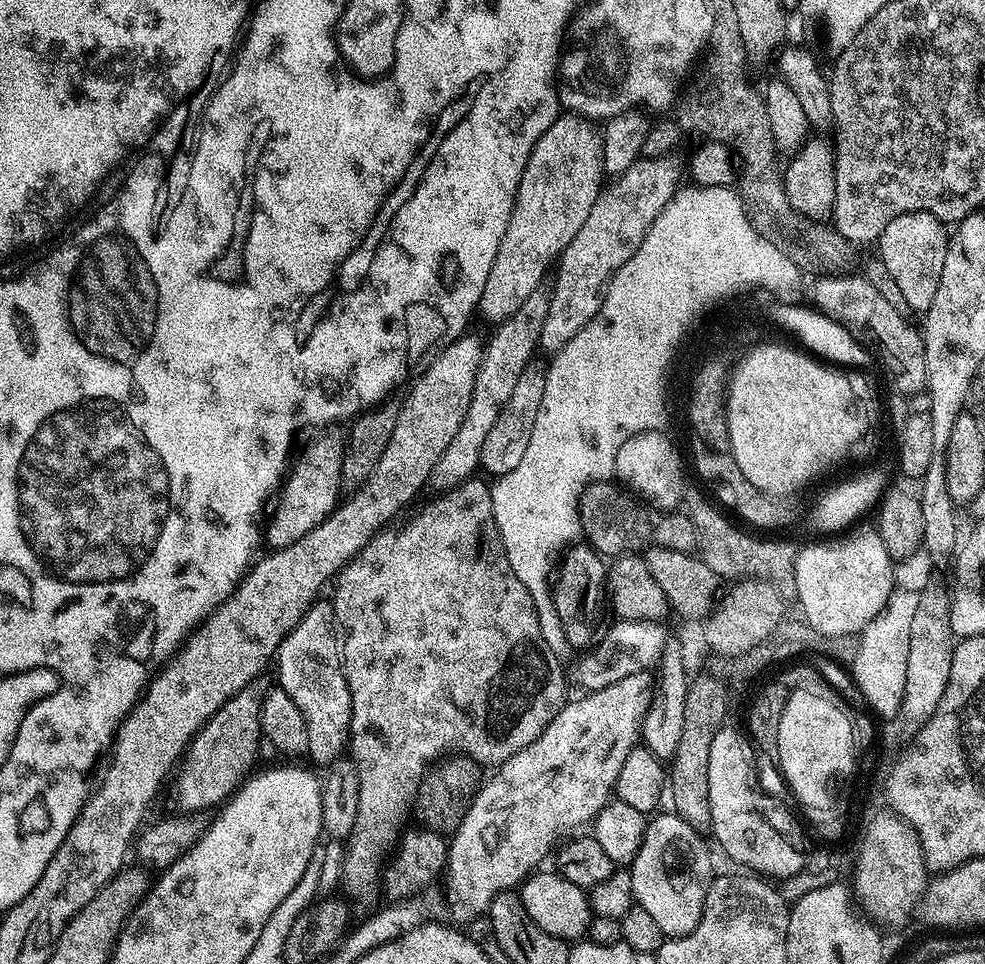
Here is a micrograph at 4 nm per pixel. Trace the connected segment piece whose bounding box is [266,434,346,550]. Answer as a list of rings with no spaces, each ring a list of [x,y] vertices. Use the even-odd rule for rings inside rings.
[[[320,434],[313,444],[308,444],[304,448],[304,453],[300,457],[295,457],[294,463],[291,465],[290,471],[287,473],[286,479],[283,481],[282,487],[278,492],[278,501],[276,506],[276,517],[272,520],[272,525],[266,528],[266,544],[269,549],[285,548],[294,542],[298,542],[298,538],[302,538],[302,534],[310,534],[310,530],[314,530],[314,526],[318,522],[316,516],[316,500],[329,500],[329,505],[335,506],[341,503],[342,485],[344,483],[344,453],[346,444],[343,439],[340,440],[336,436],[324,436],[328,434]]]

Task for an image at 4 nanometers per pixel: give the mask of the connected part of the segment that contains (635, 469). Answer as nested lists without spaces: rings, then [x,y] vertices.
[[[652,429],[624,440],[618,448],[614,470],[615,477],[621,485],[626,484],[624,486],[633,495],[643,503],[648,502],[660,509],[660,512],[675,511],[683,501],[685,487],[680,454],[665,434],[665,431]]]

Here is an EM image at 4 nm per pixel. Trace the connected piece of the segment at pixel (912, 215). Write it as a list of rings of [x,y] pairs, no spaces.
[[[903,212],[898,218],[882,230],[878,241],[878,258],[890,270],[890,278],[894,278],[901,290],[902,298],[906,298],[909,309],[923,314],[930,310],[930,302],[934,302],[934,294],[938,294],[938,282],[942,278],[942,266],[946,262],[949,233],[944,221],[929,212]]]

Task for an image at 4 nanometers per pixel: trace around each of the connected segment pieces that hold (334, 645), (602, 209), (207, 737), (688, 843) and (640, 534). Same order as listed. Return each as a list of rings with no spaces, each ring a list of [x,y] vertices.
[[[324,598],[317,599],[280,643],[274,660],[280,663],[279,687],[284,688],[290,698],[294,698],[294,706],[298,706],[298,710],[302,710],[302,718],[306,718],[310,760],[325,766],[337,763],[350,744],[352,703],[342,663],[342,644],[338,639],[335,607],[329,601],[327,604]]]
[[[672,156],[647,157],[633,162],[624,172],[615,177],[614,184],[607,183],[600,191],[600,196],[595,199],[594,207],[590,210],[589,217],[584,225],[574,234],[567,246],[561,252],[556,264],[556,278],[554,290],[549,293],[551,298],[550,308],[546,312],[546,321],[540,331],[540,344],[543,347],[559,349],[577,330],[588,324],[600,309],[600,291],[605,287],[613,273],[625,264],[637,252],[638,246],[644,241],[645,234],[658,214],[671,203],[672,197],[677,195],[680,180],[680,166]]]
[[[264,678],[252,680],[225,702],[205,721],[203,728],[192,736],[182,760],[184,769],[176,780],[176,792],[180,795],[184,812],[204,812],[208,808],[215,809],[223,805],[253,771],[252,763],[262,745],[260,715],[264,695],[269,687],[269,681],[264,681]]]
[[[660,815],[648,820],[642,846],[631,862],[633,894],[638,907],[658,921],[665,937],[685,936],[702,918],[708,887],[714,879],[712,856],[704,845],[705,837],[695,832],[681,816]]]
[[[615,483],[591,484],[580,495],[580,527],[583,539],[605,558],[630,556],[647,549],[654,540],[654,524],[651,519],[648,521],[647,514],[639,507],[644,509]]]

